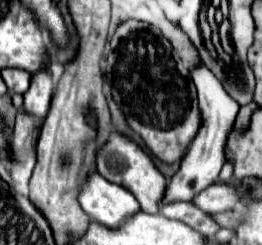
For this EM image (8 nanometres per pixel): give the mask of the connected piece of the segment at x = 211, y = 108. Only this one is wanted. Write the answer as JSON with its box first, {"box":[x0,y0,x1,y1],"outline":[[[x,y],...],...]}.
{"box":[163,60,239,204],"outline":[[[199,60],[195,66],[197,68],[191,70],[191,78],[199,92],[199,108],[201,108],[203,122],[201,122],[199,134],[195,136],[189,152],[185,154],[185,158],[181,162],[181,168],[167,184],[163,204],[175,202],[175,200],[193,200],[201,190],[205,190],[207,186],[211,186],[217,180],[217,176],[225,164],[225,150],[223,150],[225,140],[227,140],[227,134],[231,132],[235,116],[239,112],[239,104],[225,92],[221,80],[217,80],[217,76],[213,72],[209,72],[209,68],[205,68],[203,60]]]}

